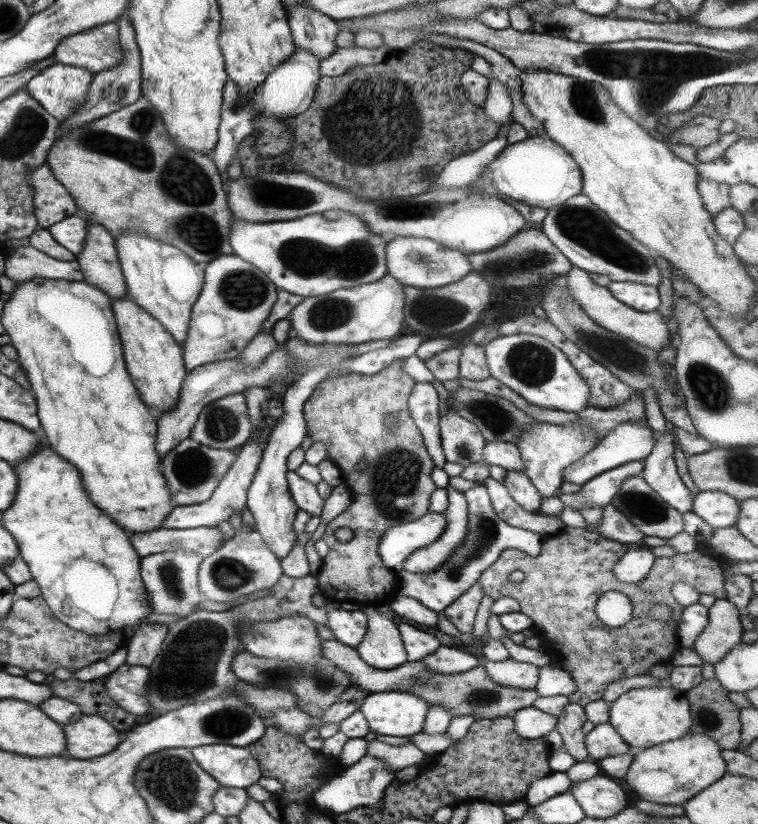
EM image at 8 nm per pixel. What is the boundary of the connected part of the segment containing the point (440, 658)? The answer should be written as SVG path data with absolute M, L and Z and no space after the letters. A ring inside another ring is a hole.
M439 645L435 652L425 656L423 660L418 662L425 665L427 671L439 675L455 676L459 672L467 672L478 667L478 660L473 654L463 651L465 650Z

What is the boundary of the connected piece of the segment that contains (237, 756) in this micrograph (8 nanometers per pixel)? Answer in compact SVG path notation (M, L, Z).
M209 744L191 748L190 753L203 772L214 778L220 787L245 791L261 777L257 761L246 747Z

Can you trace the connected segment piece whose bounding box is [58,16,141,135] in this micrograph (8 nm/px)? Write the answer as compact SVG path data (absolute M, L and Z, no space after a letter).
M121 16L116 20L118 26L118 41L123 51L124 62L118 64L116 68L96 72L92 75L91 84L89 85L86 103L77 111L74 112L65 122L60 123L58 135L66 133L75 125L82 125L91 122L93 119L105 116L107 113L115 112L115 109L123 108L128 104L134 103L141 92L140 79L140 52L135 42L135 31L125 16Z

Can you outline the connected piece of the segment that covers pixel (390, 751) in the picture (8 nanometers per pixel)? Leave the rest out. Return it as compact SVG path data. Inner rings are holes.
M374 739L368 742L366 754L385 761L388 771L393 772L411 765L419 765L424 760L420 750L411 742L392 746Z

